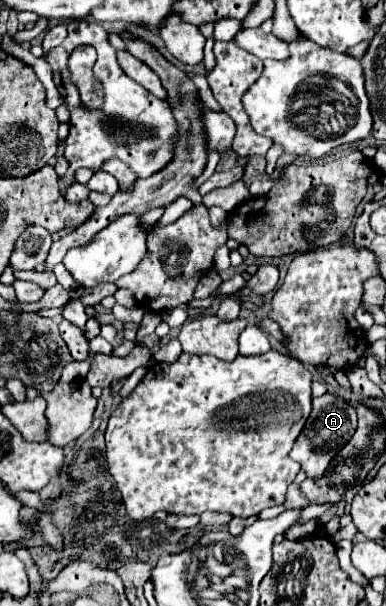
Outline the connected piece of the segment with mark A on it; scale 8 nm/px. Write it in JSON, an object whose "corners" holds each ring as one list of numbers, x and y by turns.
{"corners":[[328,392,320,398,314,398,312,414,310,414,300,438,294,442,294,448,290,450,290,458,302,466,302,472,308,478,318,480,318,478,322,478,330,460,342,450,342,446,348,444,348,440,352,438,354,432,356,432,356,410,350,404,346,404,342,398]]}

